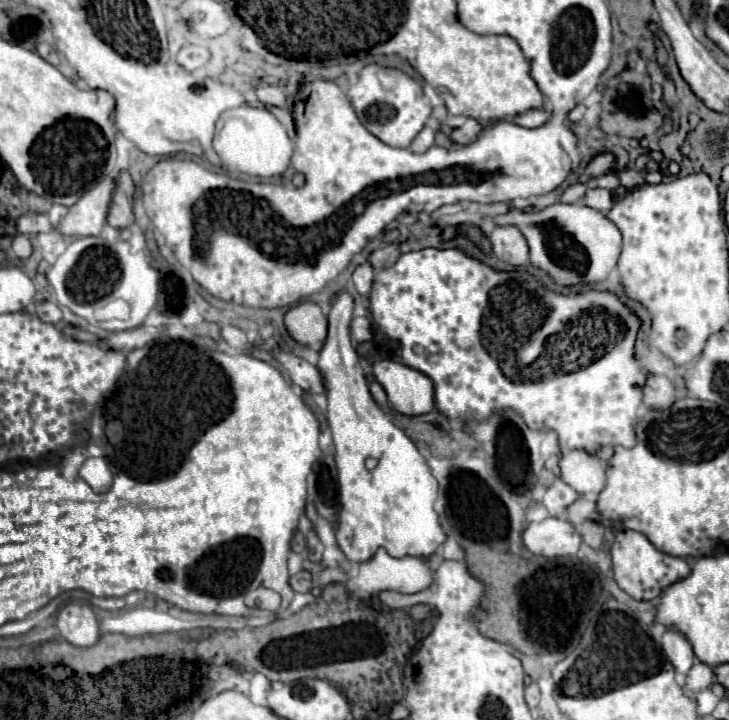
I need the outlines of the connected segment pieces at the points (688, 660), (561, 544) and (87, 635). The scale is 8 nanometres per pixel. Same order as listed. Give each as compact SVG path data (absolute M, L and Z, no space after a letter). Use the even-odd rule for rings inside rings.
M666 629L662 637L662 651L668 657L668 661L674 665L676 673L688 673L690 667L694 665L694 651L690 643L686 641L686 637L682 637L672 629Z
M548 517L538 523L530 523L522 533L522 543L532 555L562 557L574 555L582 543L576 529L558 517Z
M68 603L56 615L56 629L62 639L78 647L90 647L100 637L98 619L90 605Z

